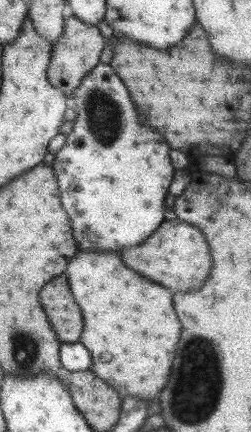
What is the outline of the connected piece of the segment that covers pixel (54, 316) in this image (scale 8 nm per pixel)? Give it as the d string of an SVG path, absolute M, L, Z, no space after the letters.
M65 276L53 278L39 292L41 308L58 340L63 343L77 342L82 333L83 318L73 300Z

